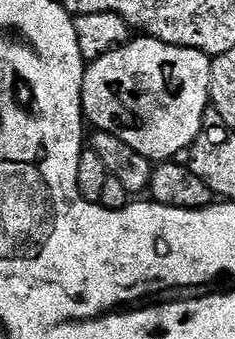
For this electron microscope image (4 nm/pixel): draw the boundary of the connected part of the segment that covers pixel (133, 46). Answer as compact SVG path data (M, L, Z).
M144 35L130 39L127 44L112 49L98 61L88 62L81 88L81 108L84 116L94 130L123 139L127 147L139 151L139 155L143 155L151 162L164 163L184 154L199 135L205 110L211 105L210 64L211 58L207 53L184 49L178 45L168 45L154 37Z

